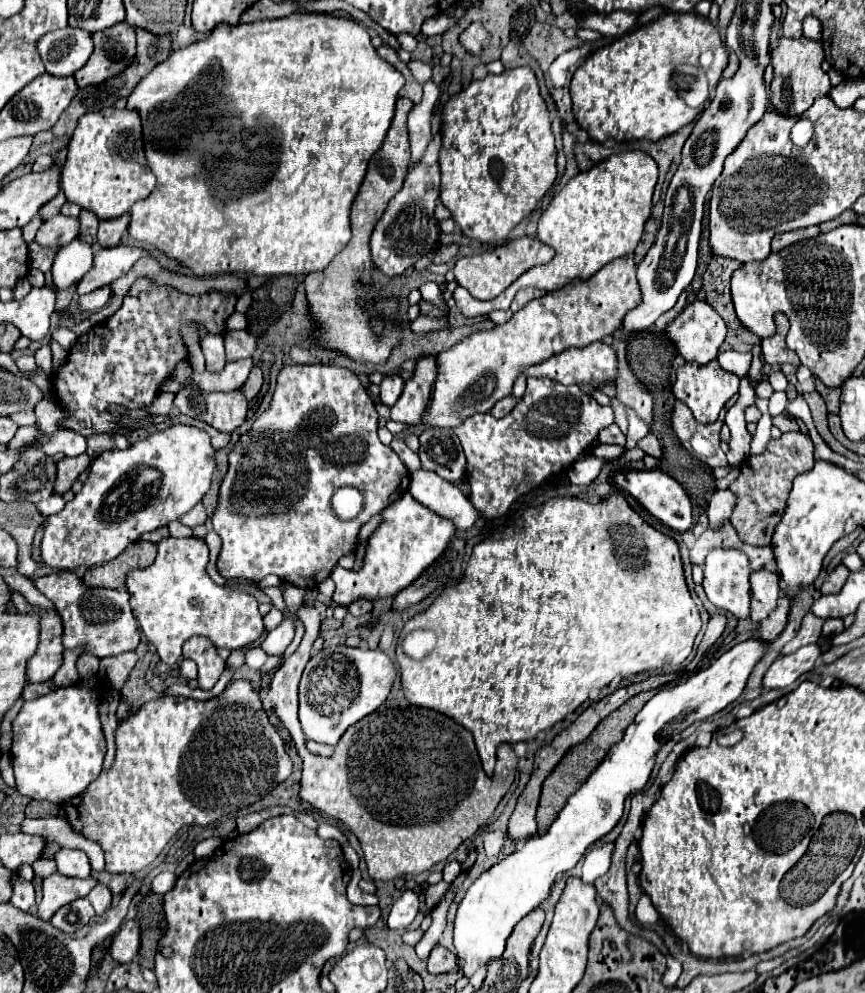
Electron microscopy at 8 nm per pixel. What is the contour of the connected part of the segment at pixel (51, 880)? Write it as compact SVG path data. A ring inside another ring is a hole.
M54 872L52 876L44 878L42 882L42 902L38 904L38 916L44 920L50 920L50 916L62 908L64 904L86 896L94 886L96 886L96 878L88 876L88 878L70 878L70 876L62 876L58 872Z

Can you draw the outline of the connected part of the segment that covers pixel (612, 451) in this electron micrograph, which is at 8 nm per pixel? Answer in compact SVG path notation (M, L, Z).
M598 444L598 446L594 446L594 450L592 450L592 454L596 456L596 458L604 458L604 460L614 460L614 458L618 458L620 454L622 454L622 446L608 446L608 444Z

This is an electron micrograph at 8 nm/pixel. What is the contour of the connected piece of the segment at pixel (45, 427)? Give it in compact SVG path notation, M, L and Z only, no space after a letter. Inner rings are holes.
M44 398L44 400L40 400L40 404L34 408L34 412L36 412L36 422L38 422L38 426L42 428L42 434L40 434L40 436L52 434L52 432L56 432L56 430L62 430L58 422L60 422L66 414L60 410L60 406L58 406L56 402Z

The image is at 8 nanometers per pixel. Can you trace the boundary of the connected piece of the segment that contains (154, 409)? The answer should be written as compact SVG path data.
M162 392L160 396L154 398L154 404L148 406L146 410L156 414L156 416L164 416L164 414L172 414L174 412L174 396L176 394L170 394L170 392Z

